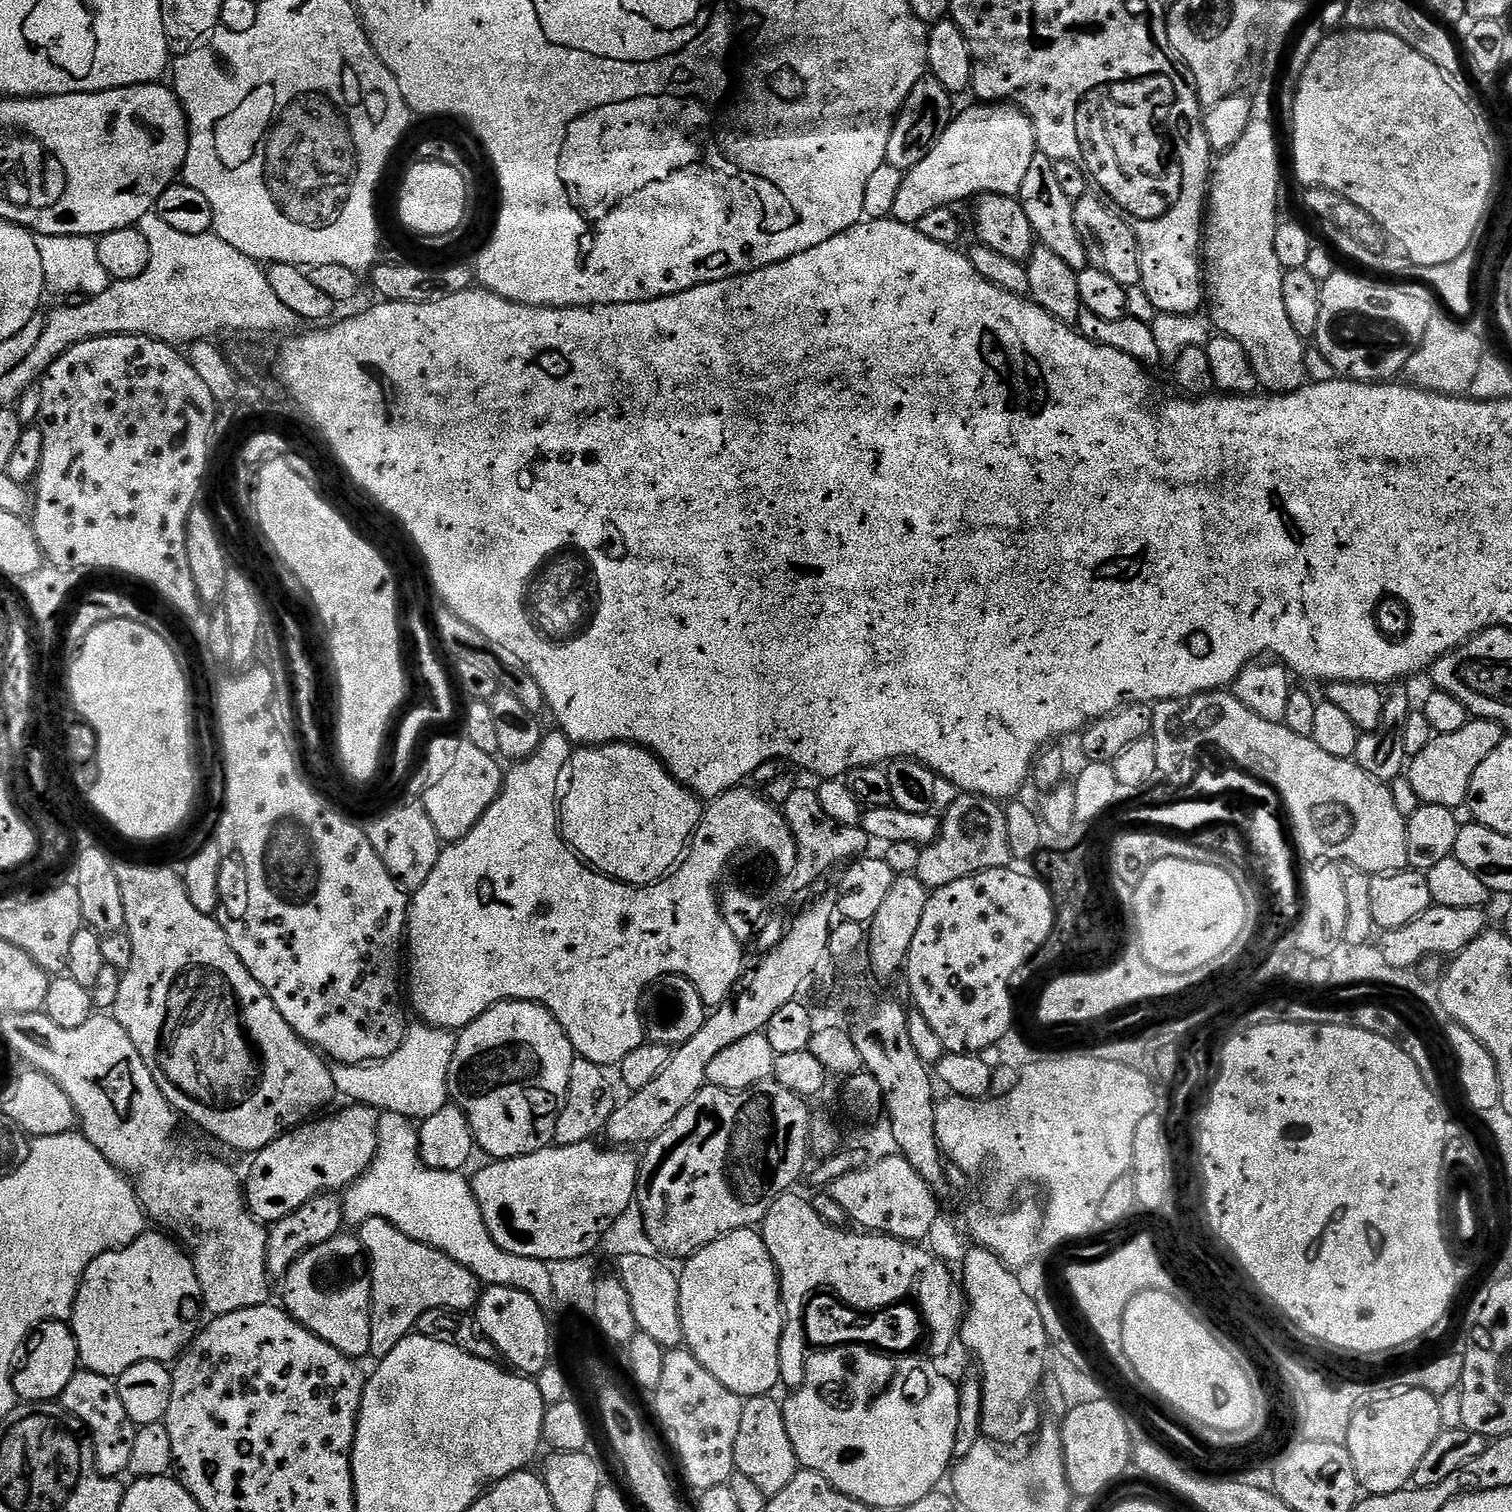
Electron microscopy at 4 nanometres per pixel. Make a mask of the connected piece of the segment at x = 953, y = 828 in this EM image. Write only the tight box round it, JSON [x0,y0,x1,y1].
[914,794,1013,890]

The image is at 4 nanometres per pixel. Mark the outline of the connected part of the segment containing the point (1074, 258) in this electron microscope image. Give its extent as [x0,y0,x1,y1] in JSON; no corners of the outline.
[1018,151,1089,273]

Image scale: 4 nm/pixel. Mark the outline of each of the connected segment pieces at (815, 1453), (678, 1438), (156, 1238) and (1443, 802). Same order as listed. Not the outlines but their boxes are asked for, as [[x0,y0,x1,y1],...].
[[782,1343,959,1510],[654,1346,742,1493],[70,1230,202,1378],[1406,719,1506,806]]

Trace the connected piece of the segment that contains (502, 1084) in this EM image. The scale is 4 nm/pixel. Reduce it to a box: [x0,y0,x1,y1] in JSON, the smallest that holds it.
[448,1000,577,1160]

